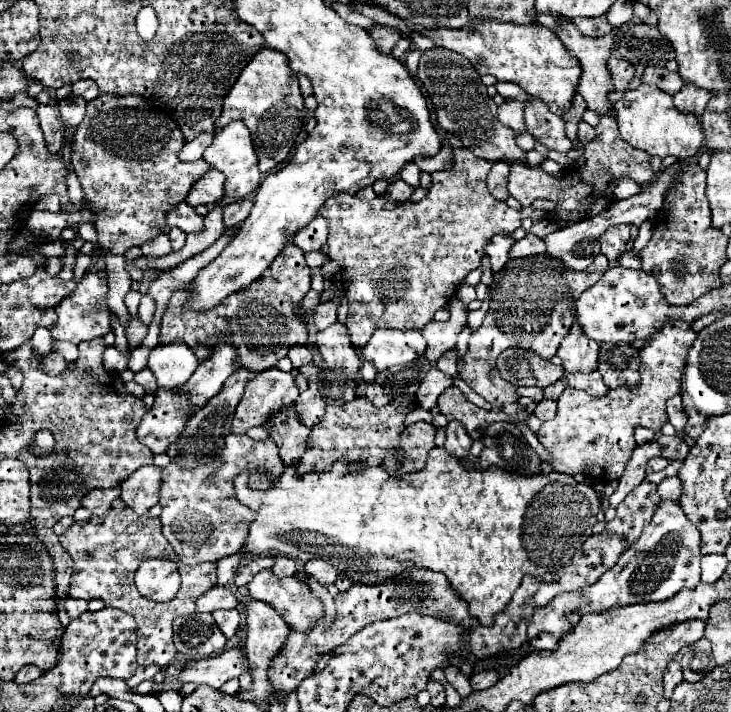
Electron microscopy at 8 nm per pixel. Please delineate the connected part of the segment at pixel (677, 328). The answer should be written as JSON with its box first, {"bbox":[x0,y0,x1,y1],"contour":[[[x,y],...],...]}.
{"bbox":[539,325,695,481],"contour":[[[667,325],[655,333],[641,353],[641,385],[637,389],[611,389],[605,397],[589,397],[585,391],[567,387],[557,401],[555,419],[541,425],[539,443],[555,457],[551,467],[567,475],[587,475],[601,481],[619,479],[631,459],[635,429],[647,427],[661,431],[667,423],[665,403],[681,391],[681,377],[687,361],[687,351],[695,341],[691,325]]]}

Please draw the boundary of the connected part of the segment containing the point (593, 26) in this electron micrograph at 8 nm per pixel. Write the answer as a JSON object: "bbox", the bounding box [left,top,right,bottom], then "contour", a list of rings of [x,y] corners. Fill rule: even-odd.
{"bbox":[573,15,611,37],"contour":[[[601,15],[597,19],[583,19],[583,17],[577,17],[573,19],[573,25],[583,33],[583,35],[589,35],[589,37],[601,37],[601,35],[607,35],[611,31],[611,25],[607,21],[607,15]]]}

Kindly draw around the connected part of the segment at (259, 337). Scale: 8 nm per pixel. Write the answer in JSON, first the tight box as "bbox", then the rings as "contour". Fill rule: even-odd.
{"bbox":[159,243,311,373],"contour":[[[289,243],[275,257],[273,265],[269,265],[269,269],[265,269],[265,273],[253,281],[253,285],[241,289],[241,293],[229,295],[225,301],[221,301],[221,305],[213,309],[185,309],[189,289],[183,287],[175,291],[161,319],[159,343],[169,345],[181,341],[195,349],[195,355],[201,363],[207,359],[209,347],[213,349],[219,343],[219,337],[223,337],[223,341],[231,343],[237,349],[239,367],[255,373],[271,369],[281,357],[287,357],[291,347],[307,345],[307,323],[301,317],[301,301],[309,289],[311,267],[305,263],[303,251],[297,245]]]}

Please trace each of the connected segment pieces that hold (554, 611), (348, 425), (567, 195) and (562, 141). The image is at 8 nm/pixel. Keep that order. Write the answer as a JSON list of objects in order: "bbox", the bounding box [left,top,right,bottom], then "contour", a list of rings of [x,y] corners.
[{"bbox":[529,501,701,639],"contour":[[[661,501],[651,523],[643,529],[637,543],[627,549],[627,565],[609,569],[597,583],[579,589],[577,593],[561,593],[547,607],[537,609],[533,613],[533,621],[529,623],[529,639],[537,633],[547,631],[551,635],[565,635],[569,631],[569,623],[565,619],[565,611],[581,609],[587,611],[605,611],[611,607],[625,607],[633,603],[651,603],[671,599],[681,589],[695,589],[699,579],[699,561],[701,561],[701,533],[699,529],[685,517],[681,505],[677,501]]]},{"bbox":[297,393,419,477],"contour":[[[357,393],[357,397],[345,405],[327,405],[327,413],[311,429],[307,451],[297,461],[297,475],[301,477],[305,473],[329,471],[335,461],[347,461],[351,465],[361,463],[365,467],[381,465],[385,453],[397,447],[397,441],[405,429],[403,419],[417,407],[419,401],[415,395],[403,395],[383,407],[375,407],[363,393]]]},{"bbox":[509,117,653,227],"contour":[[[601,117],[595,139],[585,145],[585,167],[575,171],[563,171],[561,179],[547,175],[539,165],[511,165],[509,175],[509,193],[523,205],[531,205],[533,199],[551,199],[557,203],[557,209],[551,211],[551,219],[557,223],[557,227],[573,225],[577,221],[583,221],[587,217],[601,213],[609,207],[613,199],[613,187],[621,177],[631,177],[637,183],[645,183],[653,177],[653,169],[649,165],[649,155],[633,149],[629,143],[625,143],[619,135],[617,123],[613,117]]]},{"bbox":[525,97,573,153],"contour":[[[535,97],[525,103],[525,125],[535,141],[547,145],[549,149],[567,153],[573,147],[573,143],[565,135],[563,119],[559,115],[553,115],[551,109]]]}]

